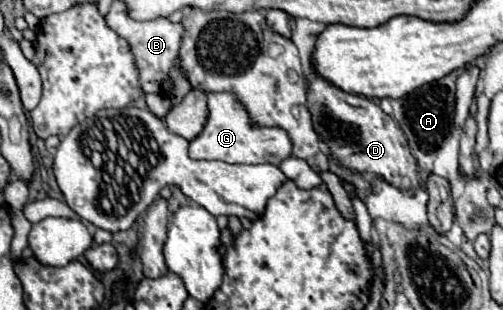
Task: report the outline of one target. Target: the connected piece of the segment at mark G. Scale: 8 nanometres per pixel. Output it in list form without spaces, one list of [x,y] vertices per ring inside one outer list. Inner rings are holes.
[[[208,93],[208,119],[202,129],[202,133],[190,141],[190,157],[192,159],[220,159],[226,163],[272,163],[280,165],[292,151],[292,143],[282,129],[256,129],[250,125],[248,113],[244,107],[236,101],[232,93]]]

